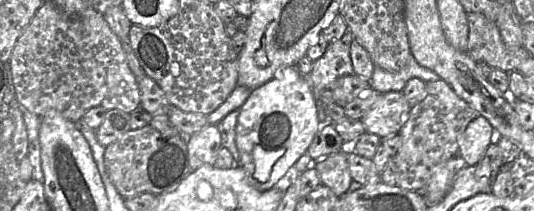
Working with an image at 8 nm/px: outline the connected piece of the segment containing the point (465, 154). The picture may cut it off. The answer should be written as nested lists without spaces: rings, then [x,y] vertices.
[[[479,116],[472,120],[459,138],[458,156],[466,166],[473,166],[483,158],[492,143],[494,128],[489,121]]]

